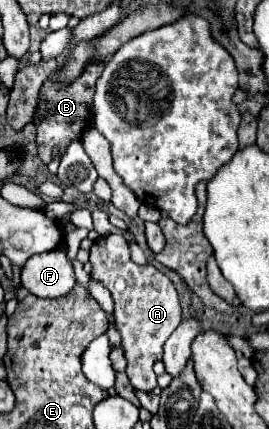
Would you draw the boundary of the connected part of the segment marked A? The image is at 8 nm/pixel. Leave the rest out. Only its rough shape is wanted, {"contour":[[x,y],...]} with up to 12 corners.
{"contour":[[122,235],[98,237],[92,277],[112,295],[126,375],[152,365],[182,321],[172,281],[136,265]]}

